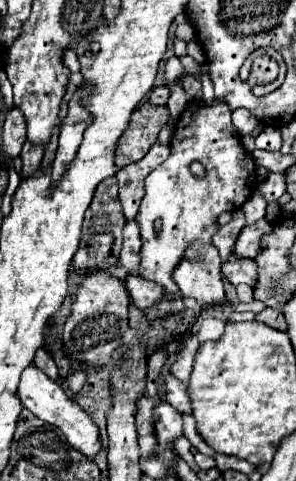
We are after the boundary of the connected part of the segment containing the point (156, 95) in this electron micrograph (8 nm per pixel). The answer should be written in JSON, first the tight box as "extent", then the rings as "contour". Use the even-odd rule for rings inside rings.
{"extent":[149,85,171,105],"contour":[[[159,85],[151,91],[149,95],[149,103],[153,105],[165,105],[169,101],[169,95],[171,95],[171,87],[169,85]]]}

